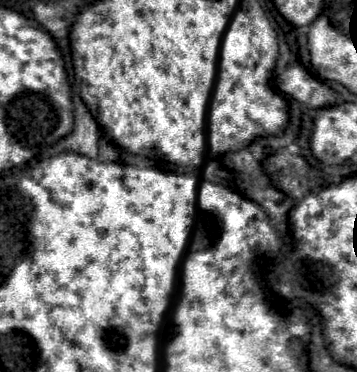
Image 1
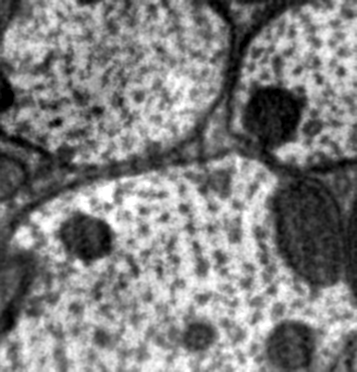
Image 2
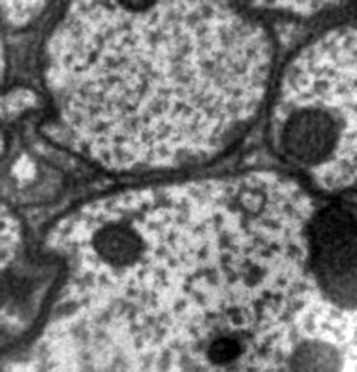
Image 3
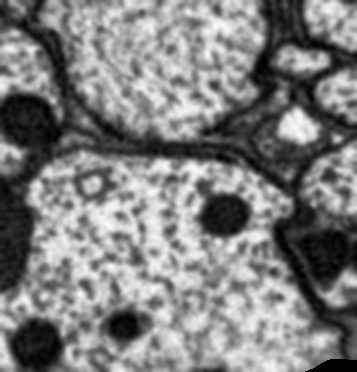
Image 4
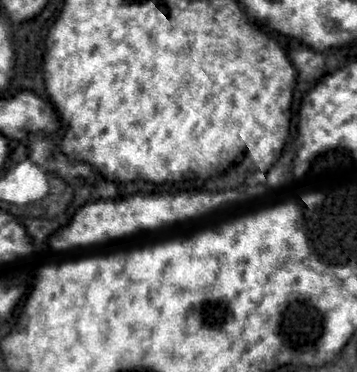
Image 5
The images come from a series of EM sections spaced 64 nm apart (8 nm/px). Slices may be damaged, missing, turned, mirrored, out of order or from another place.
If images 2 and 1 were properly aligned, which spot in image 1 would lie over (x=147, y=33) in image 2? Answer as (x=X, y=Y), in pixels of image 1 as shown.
(x=156, y=32)

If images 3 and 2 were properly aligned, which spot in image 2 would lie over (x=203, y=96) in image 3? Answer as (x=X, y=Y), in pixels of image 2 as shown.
(x=165, y=81)

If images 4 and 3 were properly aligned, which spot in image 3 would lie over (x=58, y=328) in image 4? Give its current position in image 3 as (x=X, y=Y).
(x=293, y=344)

